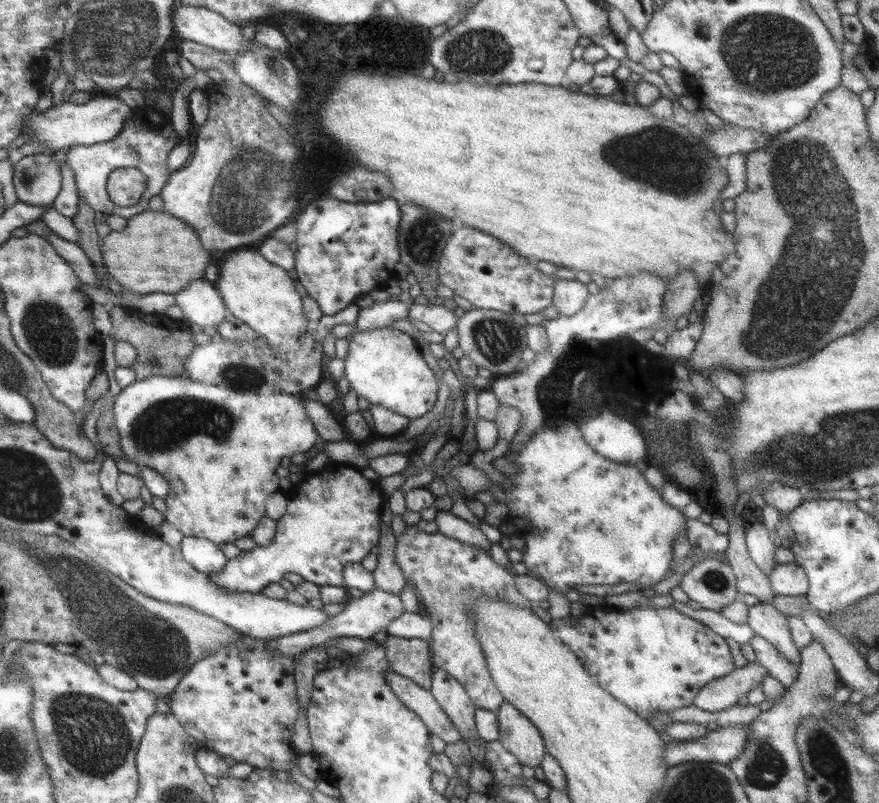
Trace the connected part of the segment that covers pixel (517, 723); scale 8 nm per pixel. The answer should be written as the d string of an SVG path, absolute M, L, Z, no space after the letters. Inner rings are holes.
M501 702L495 715L497 715L497 729L499 729L498 742L522 765L533 769L539 767L541 758L546 752L543 738L537 727L533 726L533 723L509 702Z

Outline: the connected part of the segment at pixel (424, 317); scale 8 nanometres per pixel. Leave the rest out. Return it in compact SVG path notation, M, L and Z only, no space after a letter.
M412 303L407 310L407 316L405 316L407 320L410 318L424 322L443 336L448 334L448 330L456 330L457 326L457 316L443 305L427 306Z

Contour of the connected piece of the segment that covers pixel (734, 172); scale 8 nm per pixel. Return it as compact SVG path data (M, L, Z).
M736 153L729 155L724 159L725 172L727 172L727 185L721 189L717 201L713 205L713 212L721 214L721 200L734 199L737 195L745 190L746 185L746 168L745 153Z

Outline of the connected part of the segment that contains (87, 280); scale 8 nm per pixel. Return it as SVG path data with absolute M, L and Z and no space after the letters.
M47 233L47 242L53 246L53 250L63 258L64 262L73 270L81 283L101 288L99 276L95 273L92 263L85 256L85 252L75 242L69 242L55 234Z

